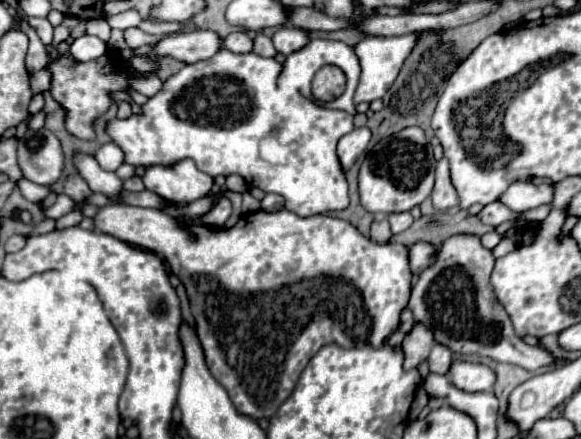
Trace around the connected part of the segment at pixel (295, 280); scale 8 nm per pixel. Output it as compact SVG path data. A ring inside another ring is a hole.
M115 202L115 204L99 208L99 212L93 216L93 230L101 232L101 234L115 236L115 238L121 238L129 244L153 250L153 252L157 252L159 256L163 256L167 260L167 264L171 266L171 272L187 288L191 312L193 312L195 322L197 322L197 334L199 334L201 346L205 350L205 362L207 362L209 372L227 390L233 406L241 414L245 414L249 418L255 418L255 420L257 418L271 418L277 412L277 406L281 406L281 402L285 402L285 398L289 398L289 394L293 392L293 386L297 384L297 378L299 378L301 370L307 366L309 358L313 354L317 354L317 350L321 350L323 346L327 346L331 342L337 342L343 348L353 348L355 342L357 342L357 346L371 344L373 348L381 348L383 344L387 344L387 338L397 330L401 312L407 308L409 298L411 298L413 272L409 268L409 248L403 246L403 244L395 244L395 242L389 242L385 246L377 246L369 238L359 234L359 230L353 228L347 220L339 220L339 218L331 218L331 216L297 218L297 214L289 214L289 210L281 210L281 212L273 212L273 214L259 210L259 212L253 212L253 214L243 214L231 230L209 230L201 224L189 224L189 222L171 218L171 216L167 216L167 214L155 210L155 208L139 208L139 206L129 206L129 204ZM191 234L197 234L197 240L191 240ZM237 370L249 370L249 392L243 388L243 380L241 380L241 374Z

